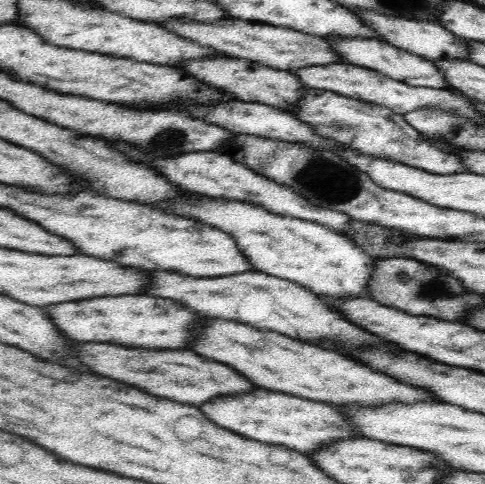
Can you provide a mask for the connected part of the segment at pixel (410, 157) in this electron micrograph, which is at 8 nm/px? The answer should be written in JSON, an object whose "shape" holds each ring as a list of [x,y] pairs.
{"shape":[[[308,89],[304,98],[298,102],[294,116],[312,125],[312,129],[322,137],[343,144],[345,148],[354,148],[366,156],[393,160],[437,175],[465,171],[458,157],[445,154],[436,146],[430,145],[404,120],[403,115],[396,114],[384,106],[354,100],[335,92]]]}

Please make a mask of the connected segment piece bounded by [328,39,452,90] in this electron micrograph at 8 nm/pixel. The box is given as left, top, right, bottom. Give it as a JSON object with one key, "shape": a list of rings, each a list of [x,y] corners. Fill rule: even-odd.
{"shape":[[[353,39],[342,41],[328,41],[333,50],[342,56],[346,62],[364,67],[403,84],[408,84],[415,88],[434,88],[439,90],[451,90],[451,85],[446,81],[445,75],[440,71],[436,63],[425,58],[412,55],[401,49],[396,49],[386,43],[380,43],[376,40]]]}

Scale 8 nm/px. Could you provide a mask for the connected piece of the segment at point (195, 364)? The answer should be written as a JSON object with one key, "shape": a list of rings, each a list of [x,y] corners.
{"shape":[[[76,344],[76,352],[80,354],[82,364],[86,364],[90,370],[102,376],[136,384],[138,388],[154,396],[176,400],[182,404],[200,406],[220,396],[236,396],[236,394],[250,394],[262,390],[260,386],[252,384],[248,378],[240,376],[234,368],[198,356],[194,352],[148,352],[148,350],[106,346],[106,344]]]}

